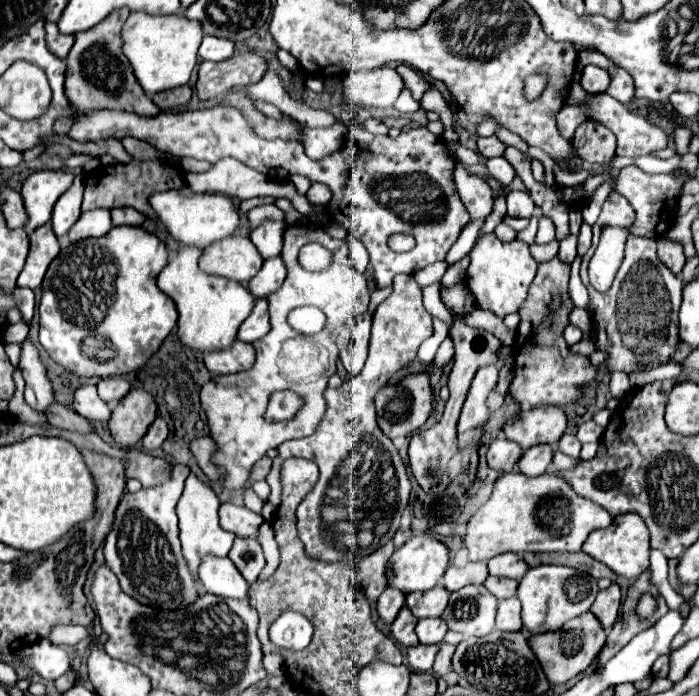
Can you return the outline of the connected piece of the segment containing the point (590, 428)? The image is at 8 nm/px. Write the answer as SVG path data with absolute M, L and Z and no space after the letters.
M588 420L588 422L584 422L580 428L578 428L578 440L584 444L584 442L600 442L600 438L602 438L602 434L604 434L604 428L602 426L598 426L594 420Z

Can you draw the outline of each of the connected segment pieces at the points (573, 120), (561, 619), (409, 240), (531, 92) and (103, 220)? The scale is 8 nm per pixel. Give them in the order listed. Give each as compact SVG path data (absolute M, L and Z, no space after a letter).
M564 105L556 114L556 122L558 132L570 140L574 136L574 130L578 128L578 124L582 124L586 118L586 114L581 109L574 106Z
M536 566L526 572L526 576L518 584L518 598L522 602L522 622L530 634L556 632L564 626L564 622L584 614L594 604L598 594L596 578L582 572L578 574L568 566Z
M390 236L388 238L388 246L394 250L394 252L406 252L406 250L412 250L416 244L416 240L412 236Z
M530 76L530 78L526 80L526 96L528 96L530 100L536 98L536 96L540 94L540 90L542 90L544 84L546 84L546 82L544 82L542 76Z
M104 208L88 210L88 212L82 212L78 222L70 228L68 238L70 238L70 242L78 242L82 238L104 236L110 228L112 228L112 220L110 220L108 210L104 210Z

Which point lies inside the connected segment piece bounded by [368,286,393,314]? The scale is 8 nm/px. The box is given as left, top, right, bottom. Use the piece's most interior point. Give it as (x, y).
(377, 296)

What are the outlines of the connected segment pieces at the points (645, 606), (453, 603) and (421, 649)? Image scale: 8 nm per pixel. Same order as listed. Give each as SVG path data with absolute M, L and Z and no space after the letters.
M644 594L642 600L640 600L640 604L638 604L638 614L640 614L642 618L648 618L648 616L654 612L654 608L656 608L654 598L652 598L650 594Z
M466 586L450 594L450 604L442 618L454 632L464 636L486 636L494 628L496 602L496 596L490 596L484 586Z
M416 644L416 646L408 648L406 660L408 660L408 664L410 664L414 670L428 672L428 670L432 670L432 662L434 662L434 656L436 656L436 652L438 652L438 646Z

